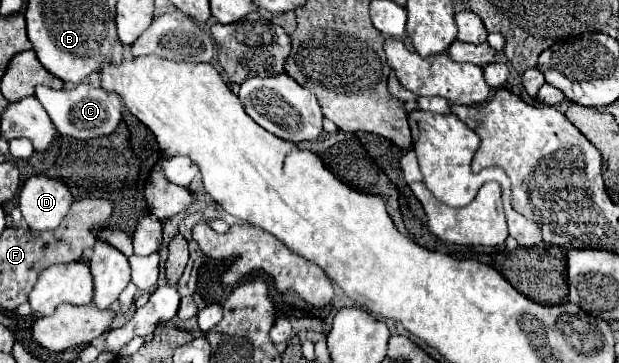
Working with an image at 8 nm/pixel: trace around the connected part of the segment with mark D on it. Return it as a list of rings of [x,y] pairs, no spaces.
[[[43,175],[25,181],[19,193],[19,209],[25,223],[35,231],[55,229],[73,203],[65,183]]]

